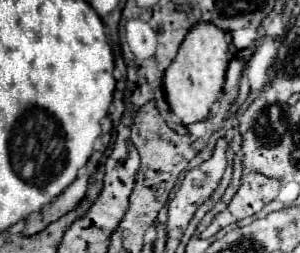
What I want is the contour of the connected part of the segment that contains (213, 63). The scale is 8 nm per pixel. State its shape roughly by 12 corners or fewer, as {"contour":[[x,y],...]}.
{"contour":[[195,26],[165,70],[185,126],[205,120],[229,64],[227,34]]}

